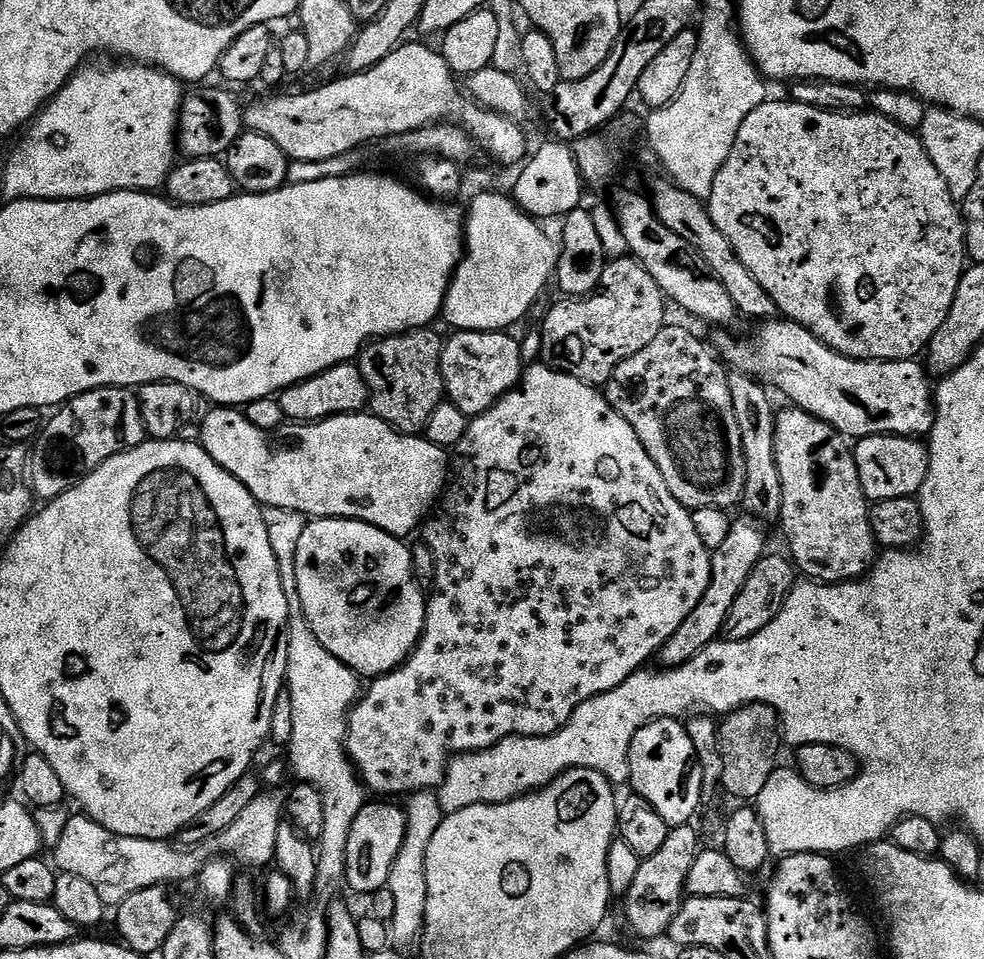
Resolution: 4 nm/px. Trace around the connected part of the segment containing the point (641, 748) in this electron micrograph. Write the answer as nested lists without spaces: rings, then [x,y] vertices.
[[[679,719],[649,720],[646,726],[642,726],[642,730],[638,730],[638,734],[634,734],[628,751],[628,784],[635,795],[646,798],[646,802],[650,802],[650,806],[654,806],[654,810],[658,810],[658,814],[666,818],[669,829],[692,824],[695,821],[696,811],[702,808],[700,796],[703,781],[704,771],[696,761],[694,742],[690,742],[687,727]]]

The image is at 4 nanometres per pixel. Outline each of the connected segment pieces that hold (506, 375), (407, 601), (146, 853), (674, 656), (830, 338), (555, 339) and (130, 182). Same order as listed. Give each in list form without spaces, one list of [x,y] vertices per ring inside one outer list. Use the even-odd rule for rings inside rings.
[[[453,331],[445,339],[440,369],[444,379],[447,399],[462,414],[469,418],[481,416],[490,406],[494,406],[511,388],[520,383],[522,357],[520,340],[502,332],[461,332]]]
[[[316,518],[308,523],[306,530],[302,530],[302,538],[298,541],[293,556],[296,557],[293,558],[292,564],[290,564],[290,570],[298,578],[298,598],[302,598],[302,610],[306,622],[310,622],[310,630],[314,630],[318,642],[322,642],[322,646],[326,646],[326,650],[330,650],[330,654],[334,654],[334,658],[341,660],[347,668],[353,668],[356,675],[361,678],[384,676],[400,667],[408,659],[408,656],[416,649],[416,644],[420,640],[428,606],[426,593],[422,591],[414,578],[411,547],[401,537],[391,536],[388,532],[382,531],[381,528],[376,528],[373,524],[367,524],[361,520]]]
[[[58,806],[33,811],[41,843],[47,849],[56,847],[55,867],[60,872],[74,874],[91,882],[105,906],[121,904],[130,898],[130,894],[138,894],[138,890],[143,888],[173,886],[179,880],[195,881],[210,858],[207,847],[181,848],[168,840],[147,840],[114,834],[89,816],[77,814],[70,817],[66,809]]]
[[[752,518],[733,519],[730,534],[726,534],[726,542],[718,546],[712,552],[712,569],[710,570],[710,586],[706,594],[702,594],[702,602],[694,606],[690,618],[674,630],[674,634],[665,643],[658,653],[658,660],[661,660],[665,669],[677,668],[694,654],[698,654],[706,646],[710,646],[724,631],[726,614],[730,614],[730,606],[734,606],[734,598],[738,598],[742,586],[746,586],[746,578],[758,566],[758,562],[766,555],[764,548],[764,532],[759,528],[757,521]]]
[[[791,98],[769,99],[742,122],[738,138],[734,138],[734,150],[730,150],[730,158],[722,162],[722,170],[718,170],[718,178],[714,178],[714,190],[708,195],[706,207],[714,226],[726,234],[726,242],[730,242],[742,266],[746,266],[754,282],[774,298],[777,313],[810,330],[810,334],[844,356],[855,360],[919,357],[927,349],[930,338],[934,338],[938,326],[946,322],[950,306],[954,306],[954,294],[958,294],[958,282],[966,267],[966,225],[961,205],[950,196],[945,179],[931,162],[919,135],[877,112],[827,112],[796,104]]]
[[[625,254],[609,259],[602,270],[600,287],[590,296],[583,298],[560,298],[560,301],[544,316],[544,325],[538,328],[542,338],[539,359],[562,374],[570,374],[582,382],[593,386],[607,385],[608,380],[618,370],[626,358],[634,358],[638,350],[650,346],[654,338],[666,326],[664,320],[666,297],[663,290],[650,278],[650,274],[631,255]]]
[[[89,63],[81,67],[27,125],[24,141],[13,150],[4,168],[5,201],[89,200],[92,196],[105,196],[107,192],[163,189],[178,160],[176,126],[180,103],[186,95],[185,85],[155,66],[108,63],[112,64]]]

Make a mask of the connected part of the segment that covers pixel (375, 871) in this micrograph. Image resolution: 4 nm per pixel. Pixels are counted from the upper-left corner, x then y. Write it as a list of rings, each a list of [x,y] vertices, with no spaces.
[[[396,802],[376,803],[380,804],[365,803],[358,818],[354,818],[354,826],[350,826],[350,842],[346,842],[344,878],[347,887],[356,892],[376,892],[379,888],[381,891],[387,885],[394,858],[398,858],[398,850],[402,850],[402,842],[406,838],[403,807]]]

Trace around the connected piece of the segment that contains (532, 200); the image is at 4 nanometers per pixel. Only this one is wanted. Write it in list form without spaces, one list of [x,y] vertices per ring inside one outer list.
[[[564,142],[551,143],[544,144],[537,152],[535,149],[531,153],[530,159],[523,165],[524,173],[516,180],[514,199],[520,209],[533,218],[568,216],[581,207],[580,199],[584,196],[584,190],[586,191],[586,184],[580,177],[573,149]]]

